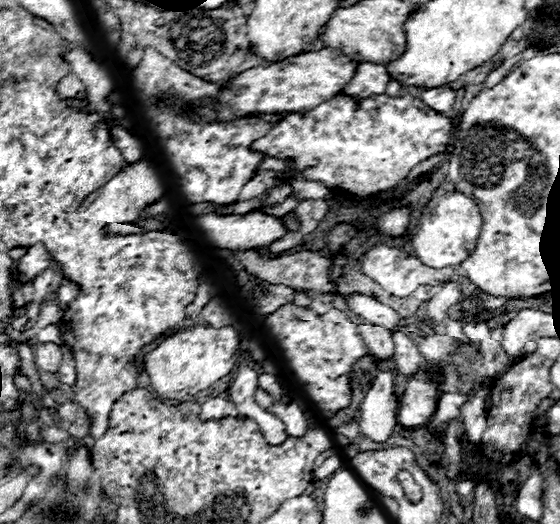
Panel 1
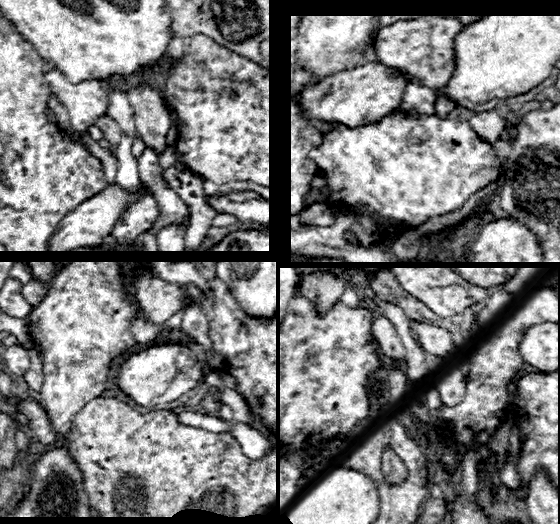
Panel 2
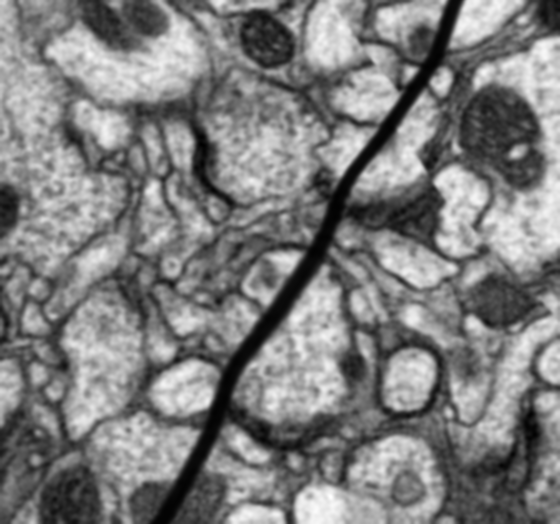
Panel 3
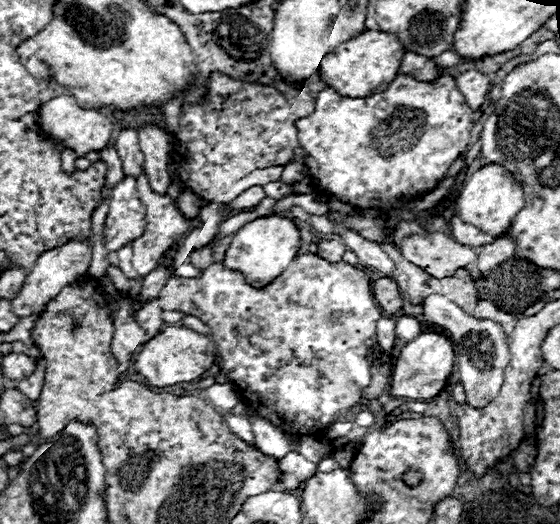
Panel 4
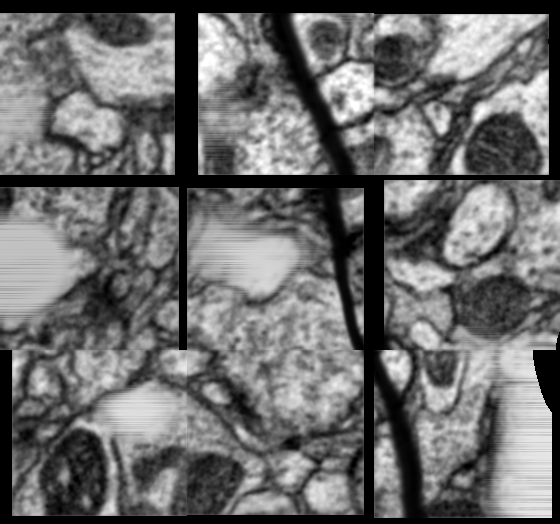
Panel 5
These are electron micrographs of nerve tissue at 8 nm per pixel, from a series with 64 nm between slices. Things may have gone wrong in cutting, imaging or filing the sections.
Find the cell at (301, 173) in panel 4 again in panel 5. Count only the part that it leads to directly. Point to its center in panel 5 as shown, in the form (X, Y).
(299, 193)

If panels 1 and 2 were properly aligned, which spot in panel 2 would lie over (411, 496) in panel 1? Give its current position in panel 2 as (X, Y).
(394, 470)

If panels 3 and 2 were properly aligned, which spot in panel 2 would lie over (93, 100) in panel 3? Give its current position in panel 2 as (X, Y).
(68, 79)

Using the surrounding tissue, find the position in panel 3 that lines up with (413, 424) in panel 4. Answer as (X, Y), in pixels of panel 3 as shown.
(403, 439)

